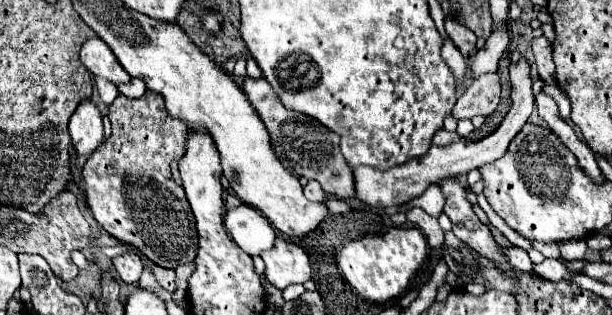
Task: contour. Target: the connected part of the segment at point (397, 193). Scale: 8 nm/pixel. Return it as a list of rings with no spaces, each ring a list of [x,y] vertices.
[[[525,58],[519,60],[519,64],[509,66],[509,76],[511,76],[511,108],[507,112],[507,116],[503,118],[503,122],[499,124],[499,128],[477,140],[477,142],[469,142],[469,140],[459,140],[453,146],[447,148],[439,148],[439,146],[431,146],[431,150],[423,156],[423,158],[413,158],[411,162],[405,162],[403,166],[395,166],[391,170],[377,170],[373,166],[357,166],[353,168],[353,178],[355,178],[355,198],[359,198],[361,202],[375,206],[375,208],[387,208],[387,206],[397,206],[403,202],[413,200],[415,196],[419,196],[429,184],[435,184],[447,176],[461,176],[473,168],[481,168],[489,162],[499,160],[509,142],[515,138],[515,134],[525,126],[527,118],[531,116],[533,110],[533,92],[531,92],[531,78],[529,78],[529,64]]]

